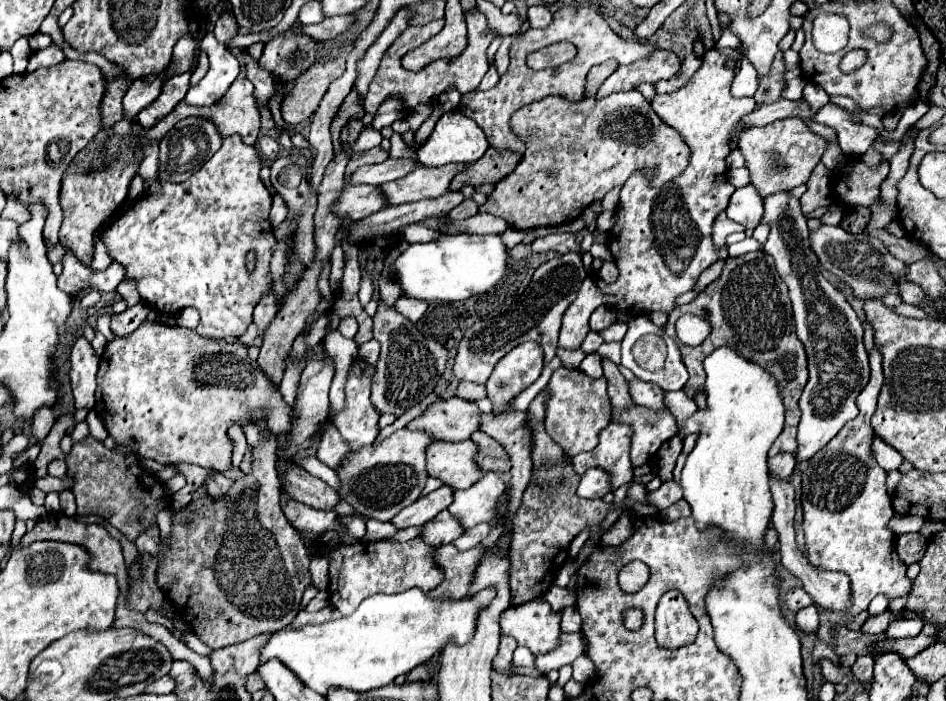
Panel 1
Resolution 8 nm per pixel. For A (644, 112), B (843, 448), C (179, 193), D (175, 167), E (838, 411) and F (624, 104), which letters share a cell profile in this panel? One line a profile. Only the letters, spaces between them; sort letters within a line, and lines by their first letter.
A F
B
C
D
E

